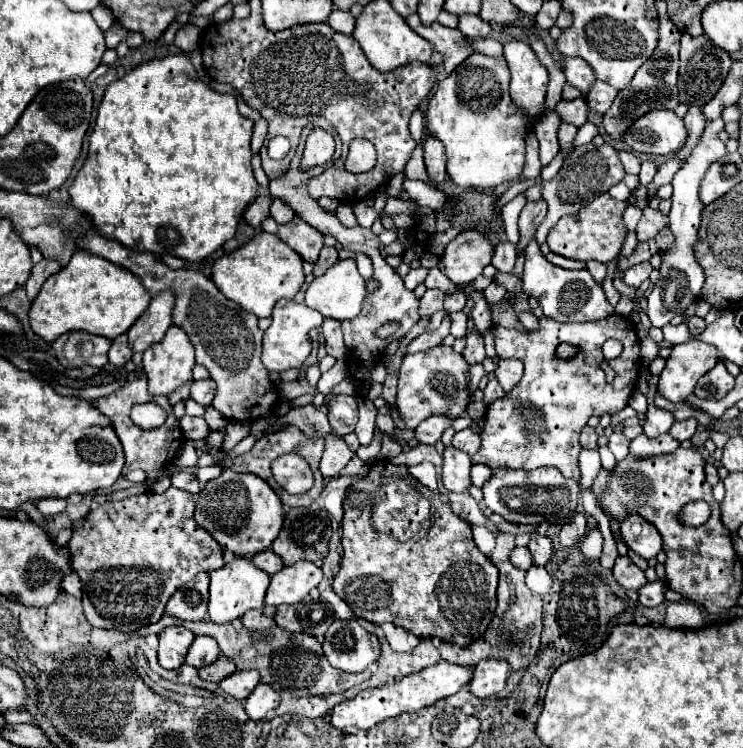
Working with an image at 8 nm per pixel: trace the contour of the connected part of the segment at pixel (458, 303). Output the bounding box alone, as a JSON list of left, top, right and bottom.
[445,292,467,312]

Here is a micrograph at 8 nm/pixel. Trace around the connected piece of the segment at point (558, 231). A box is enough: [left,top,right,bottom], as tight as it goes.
[547,192,627,264]

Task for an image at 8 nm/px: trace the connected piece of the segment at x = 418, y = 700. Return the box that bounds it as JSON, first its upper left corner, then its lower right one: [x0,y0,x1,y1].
[331,662,471,732]

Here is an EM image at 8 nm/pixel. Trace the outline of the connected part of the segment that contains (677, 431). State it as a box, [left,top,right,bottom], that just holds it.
[669,418,697,442]

